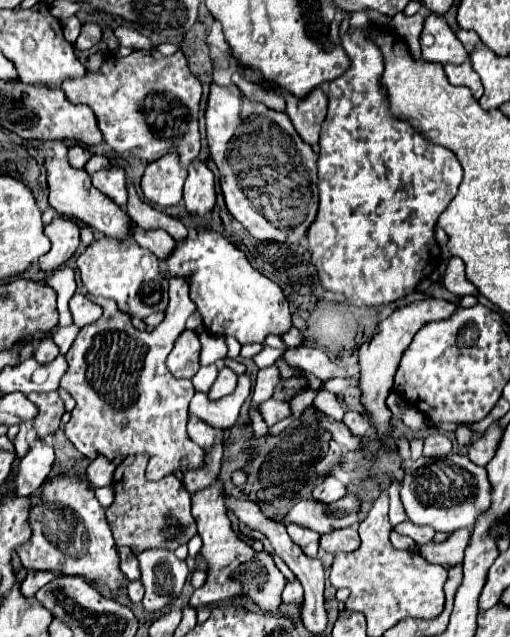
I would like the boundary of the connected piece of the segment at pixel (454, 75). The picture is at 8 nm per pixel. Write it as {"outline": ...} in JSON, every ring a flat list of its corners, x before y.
{"outline":[[465,61,461,65,447,65,445,67,445,73,449,77,449,83,451,85,465,85,473,91,473,97,479,99,483,95,483,85,481,85,481,79,479,75,473,71,471,67,471,61]]}

